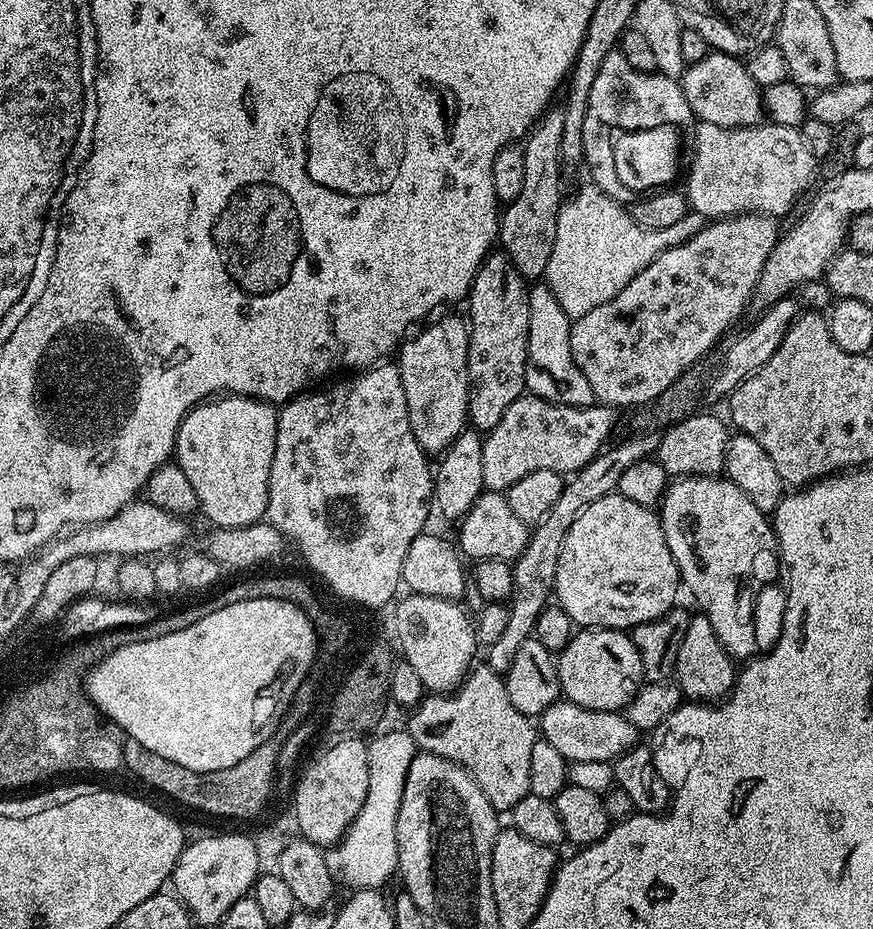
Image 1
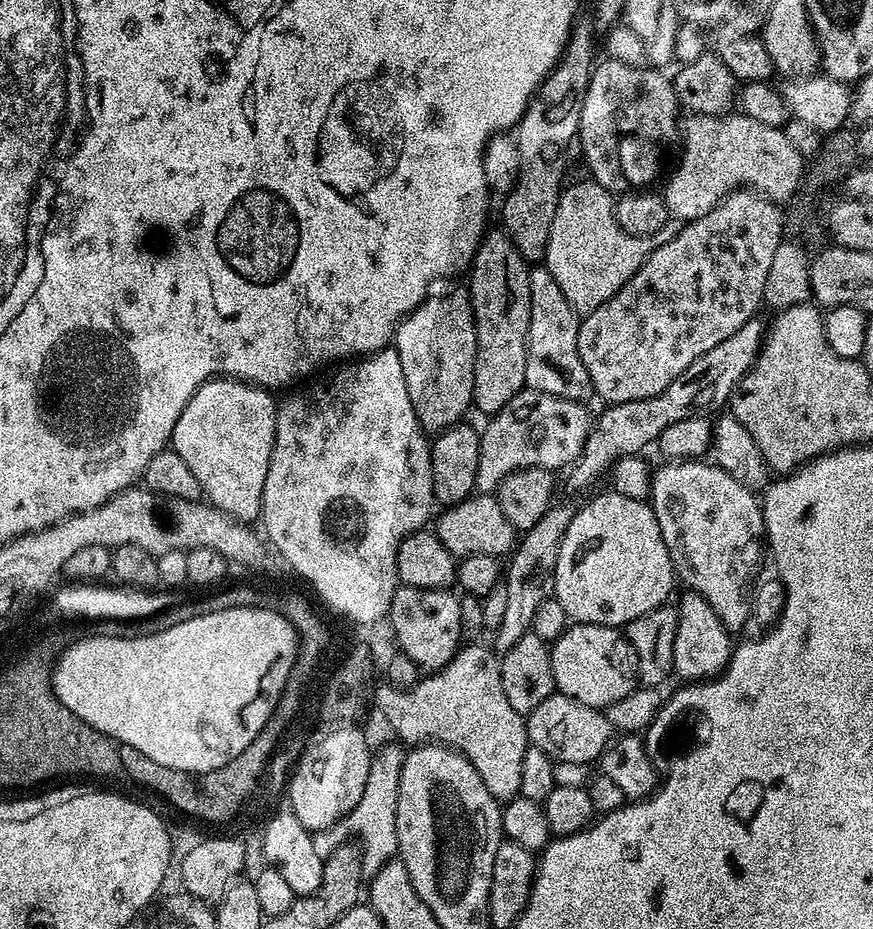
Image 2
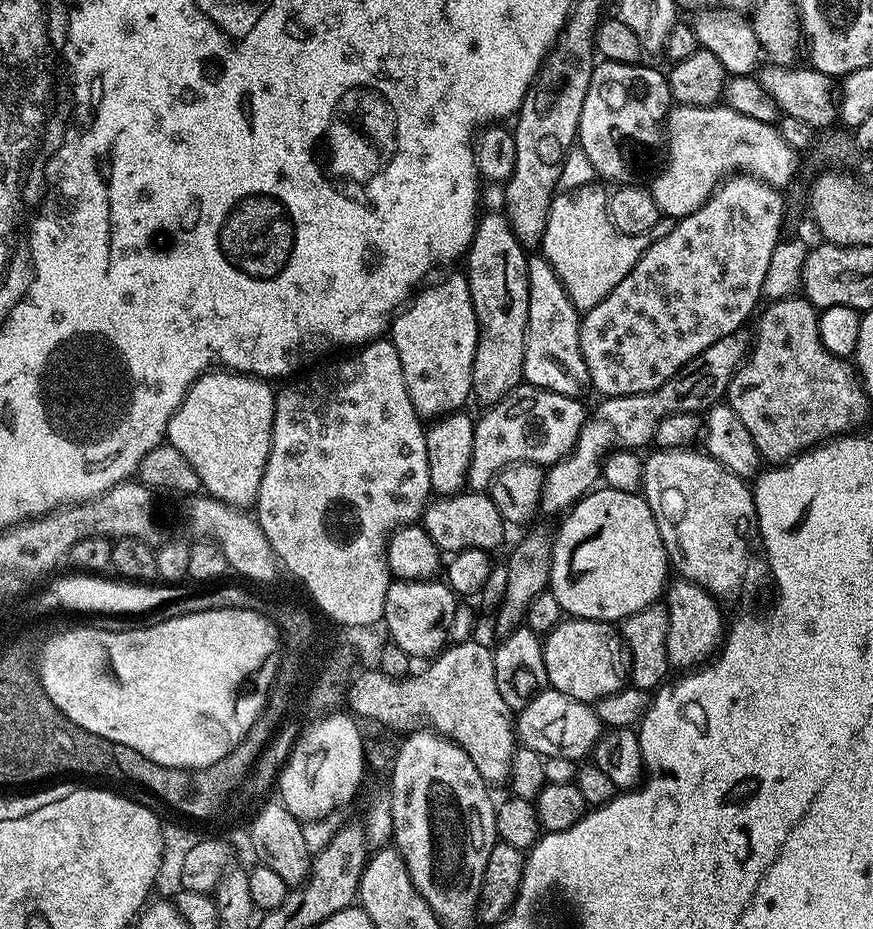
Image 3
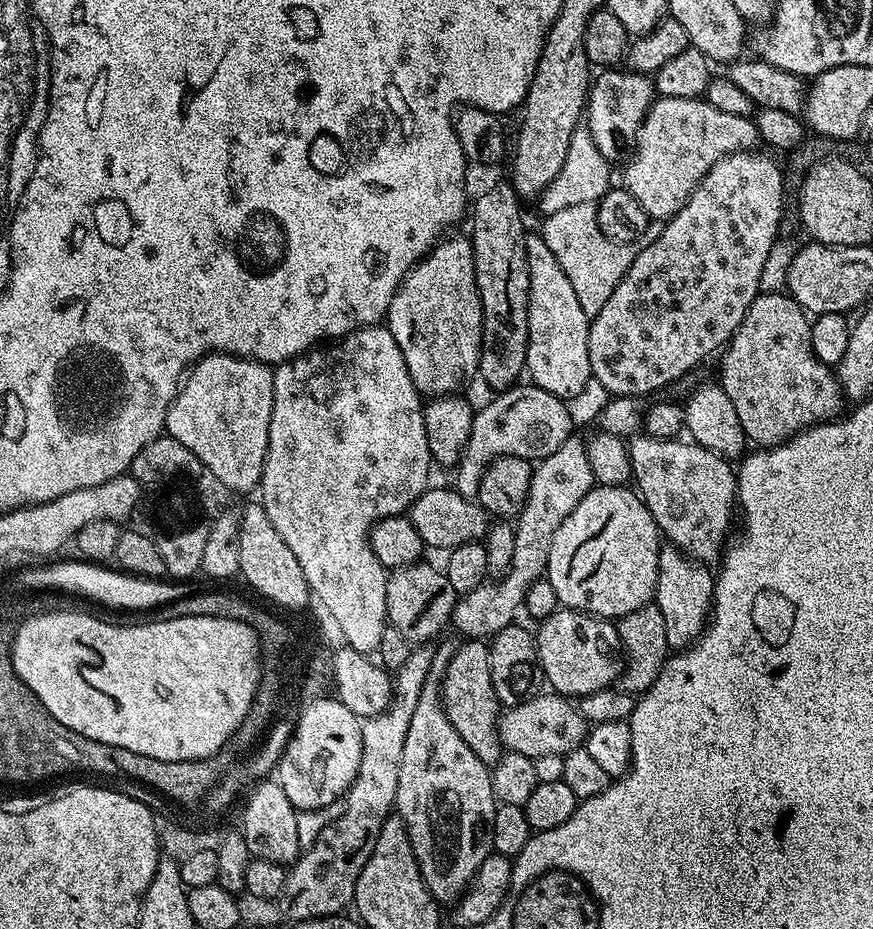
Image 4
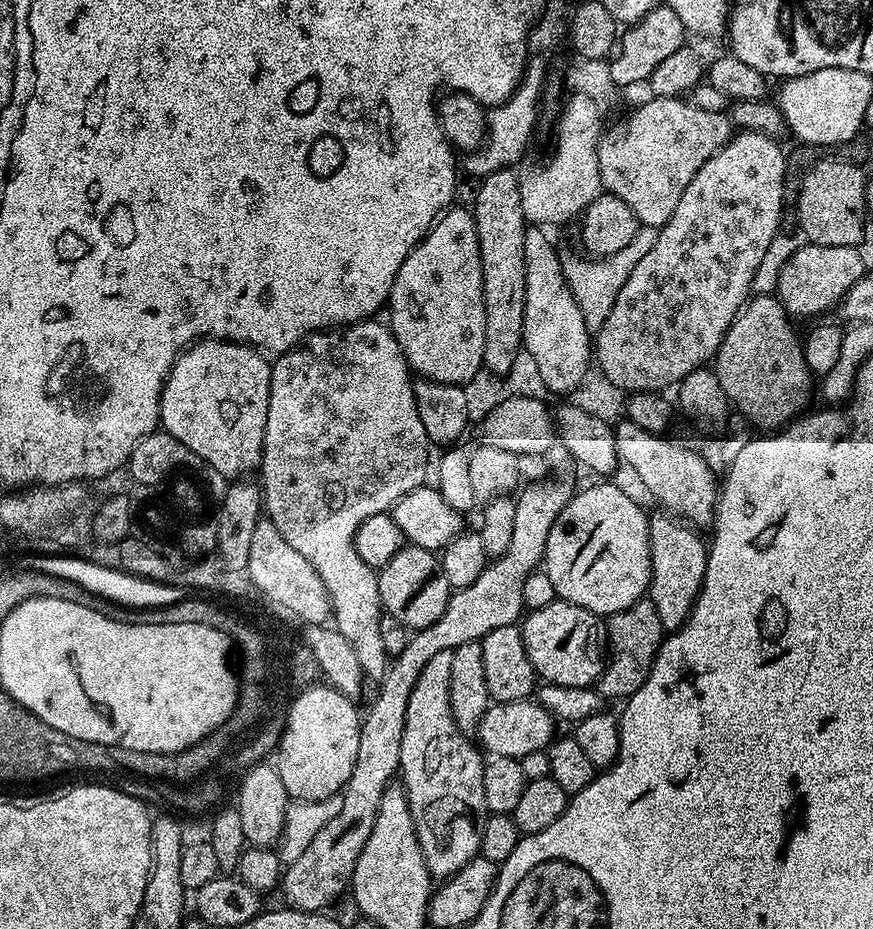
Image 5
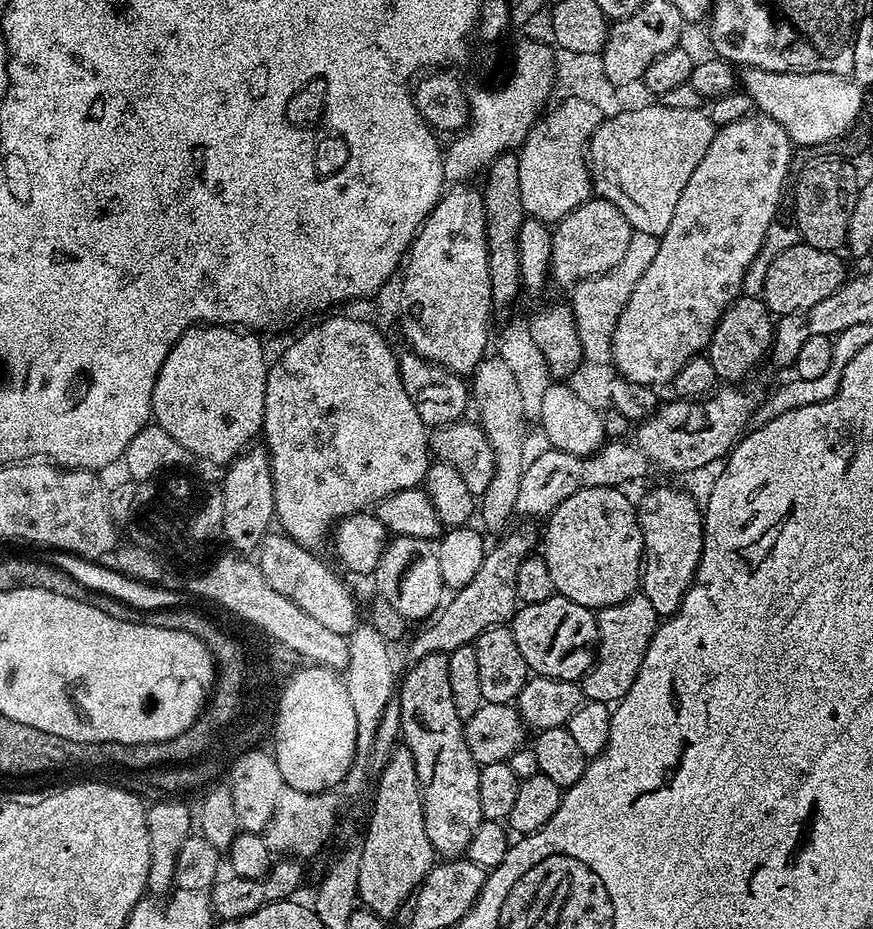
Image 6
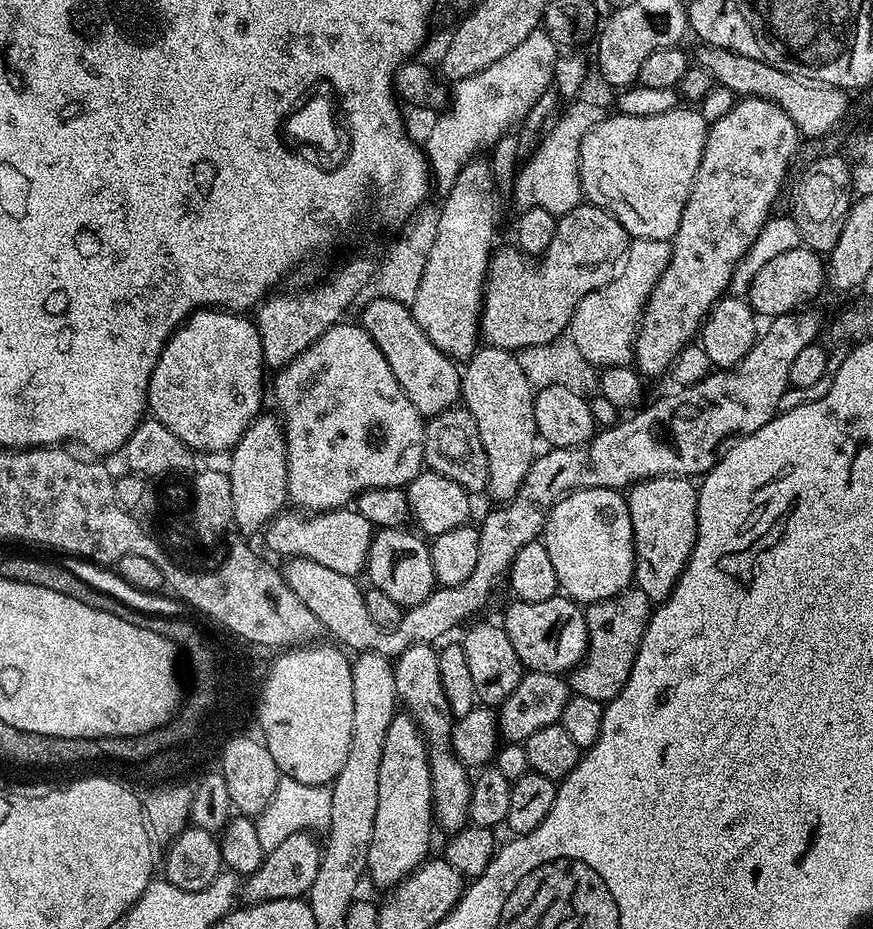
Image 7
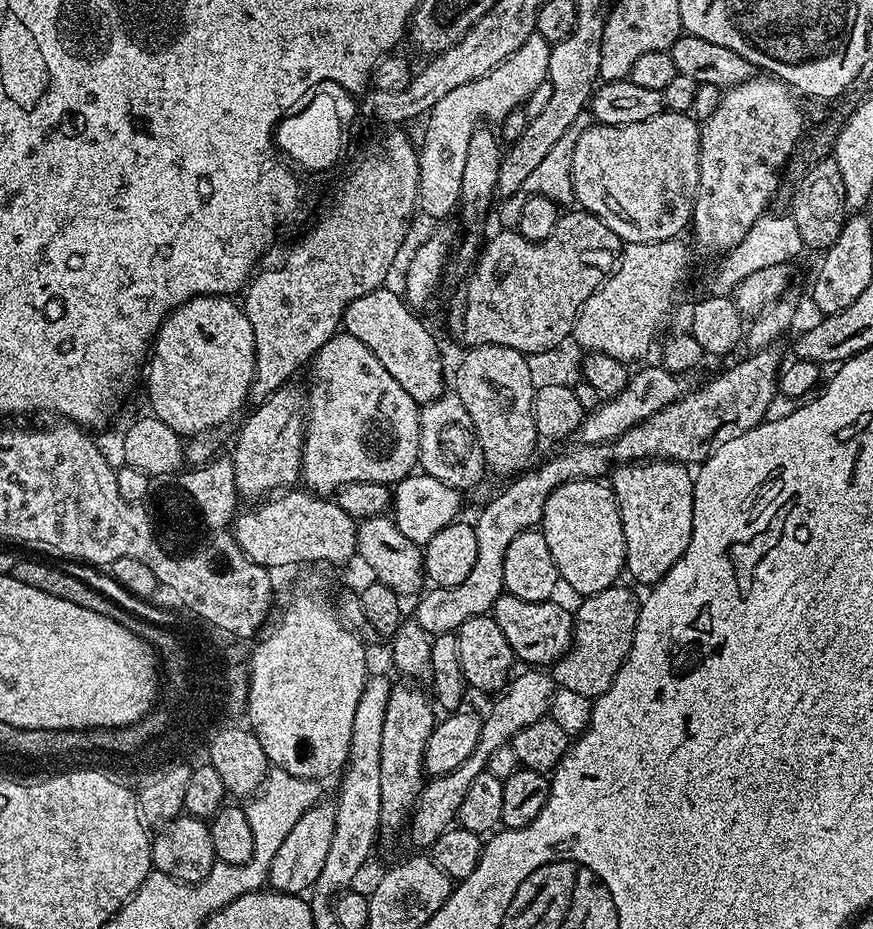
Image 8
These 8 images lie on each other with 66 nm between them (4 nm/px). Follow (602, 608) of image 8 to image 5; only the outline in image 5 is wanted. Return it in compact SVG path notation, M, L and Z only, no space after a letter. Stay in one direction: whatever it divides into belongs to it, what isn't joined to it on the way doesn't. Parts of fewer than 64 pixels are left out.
M650 598L634 602L634 606L607 617L606 648L608 653L604 673L600 675L594 685L605 701L620 700L619 702L624 702L629 696L636 693L638 686L642 686L642 682L646 682L665 635L662 618L658 618L658 610L654 610L654 602Z

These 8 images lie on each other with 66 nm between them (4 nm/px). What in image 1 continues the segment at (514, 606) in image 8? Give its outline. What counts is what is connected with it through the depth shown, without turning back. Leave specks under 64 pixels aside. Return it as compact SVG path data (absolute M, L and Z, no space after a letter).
M584 628L558 654L556 673L561 693L586 710L619 712L627 709L642 686L644 671L631 635L618 628Z

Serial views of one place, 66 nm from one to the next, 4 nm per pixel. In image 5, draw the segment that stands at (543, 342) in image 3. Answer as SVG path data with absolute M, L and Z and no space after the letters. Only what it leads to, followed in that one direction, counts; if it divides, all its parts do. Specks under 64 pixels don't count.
M528 226L525 230L526 310L522 348L534 358L545 389L549 393L551 391L575 393L593 363L594 340L582 318L582 310L578 310L578 302L574 302L574 294L570 294L570 286L562 270L561 253L556 253L556 248L547 234L549 233L539 226Z

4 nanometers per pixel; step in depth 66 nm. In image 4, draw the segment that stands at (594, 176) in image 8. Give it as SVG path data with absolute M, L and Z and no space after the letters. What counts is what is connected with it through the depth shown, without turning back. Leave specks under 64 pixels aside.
M660 96L653 99L651 108L644 116L640 132L636 135L636 143L623 165L625 168L622 184L630 194L634 194L634 198L638 198L642 210L646 210L646 214L652 220L667 221L691 198L692 192L702 182L702 178L723 156L747 152L755 149L760 143L755 119L738 114L726 114L704 98L691 100Z

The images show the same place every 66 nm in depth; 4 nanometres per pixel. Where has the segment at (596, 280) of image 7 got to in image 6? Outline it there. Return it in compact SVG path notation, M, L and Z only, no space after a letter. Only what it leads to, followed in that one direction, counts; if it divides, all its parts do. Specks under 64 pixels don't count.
M599 198L588 199L555 225L550 273L553 281L570 288L580 280L603 276L618 266L618 262L622 262L633 235L630 222L626 222L626 214L622 214L614 202Z

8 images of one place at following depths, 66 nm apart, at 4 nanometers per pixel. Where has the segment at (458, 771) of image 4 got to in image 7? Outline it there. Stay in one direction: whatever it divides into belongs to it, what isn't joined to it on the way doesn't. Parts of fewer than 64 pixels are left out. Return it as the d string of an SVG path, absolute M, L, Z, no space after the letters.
M415 644L395 657L394 682L396 695L406 707L407 715L416 721L428 745L428 765L432 771L432 803L434 820L445 828L445 833L460 831L469 823L468 803L472 794L472 780L469 769L450 750L454 717L442 690L442 674L438 668L439 651L432 644Z

